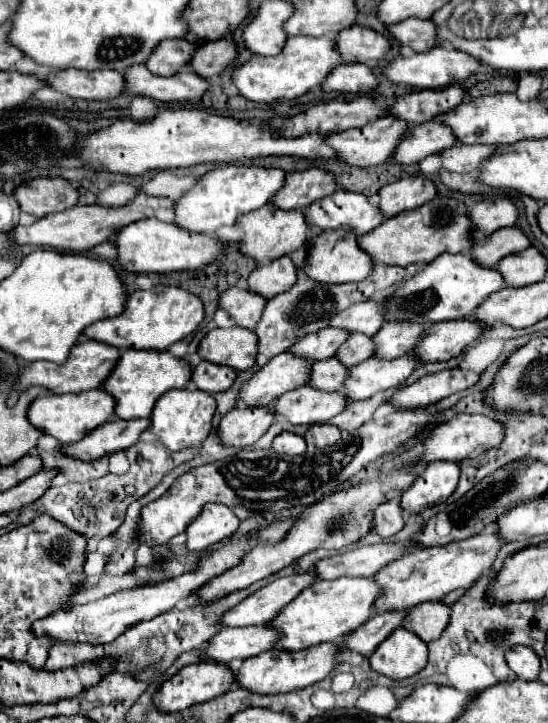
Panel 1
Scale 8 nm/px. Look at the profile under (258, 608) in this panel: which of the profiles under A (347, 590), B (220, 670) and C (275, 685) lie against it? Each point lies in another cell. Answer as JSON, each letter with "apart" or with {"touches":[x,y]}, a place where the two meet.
{"A":{"touches":[294,600]},"B":"apart","C":"apart"}

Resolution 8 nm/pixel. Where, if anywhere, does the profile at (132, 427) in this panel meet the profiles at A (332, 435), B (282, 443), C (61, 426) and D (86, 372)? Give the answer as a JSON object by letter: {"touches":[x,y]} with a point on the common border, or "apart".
{"A":"apart","B":"apart","C":{"touches":[89,431]},"D":"apart"}

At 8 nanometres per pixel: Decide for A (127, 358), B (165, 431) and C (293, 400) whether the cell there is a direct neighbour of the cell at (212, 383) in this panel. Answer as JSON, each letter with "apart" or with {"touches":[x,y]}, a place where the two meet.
{"A":{"touches":[189,377]},"B":{"touches":[201,390]},"C":"apart"}

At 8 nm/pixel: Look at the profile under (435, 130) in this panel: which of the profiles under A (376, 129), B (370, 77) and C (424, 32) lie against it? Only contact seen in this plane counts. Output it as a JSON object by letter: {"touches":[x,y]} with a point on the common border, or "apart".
{"A":{"touches":[397,143]},"B":"apart","C":"apart"}

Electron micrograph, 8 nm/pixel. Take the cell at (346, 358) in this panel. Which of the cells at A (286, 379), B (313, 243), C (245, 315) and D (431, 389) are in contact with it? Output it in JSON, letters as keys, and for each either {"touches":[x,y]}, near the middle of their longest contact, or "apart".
{"A":"apart","B":"apart","C":"apart","D":"apart"}

